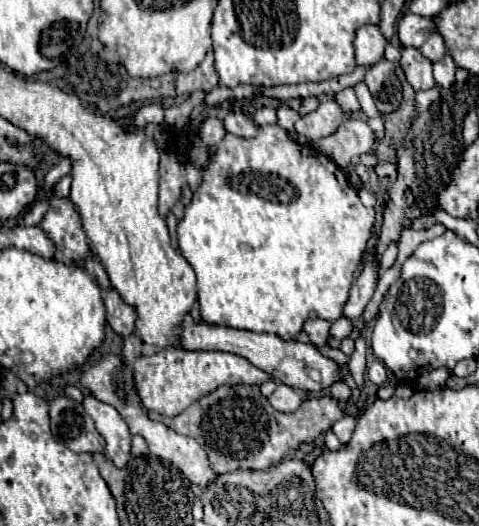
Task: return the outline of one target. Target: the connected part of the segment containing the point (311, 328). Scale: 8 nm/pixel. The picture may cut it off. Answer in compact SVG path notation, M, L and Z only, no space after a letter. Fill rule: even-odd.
M308 320L304 324L304 332L310 336L310 342L318 348L326 346L326 340L328 340L328 330L330 330L330 322L328 320Z

